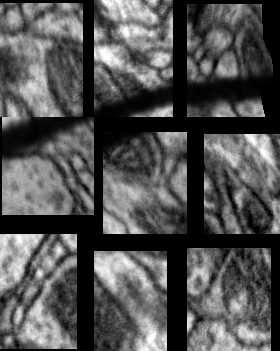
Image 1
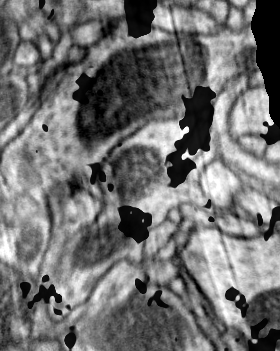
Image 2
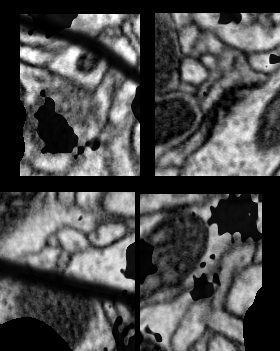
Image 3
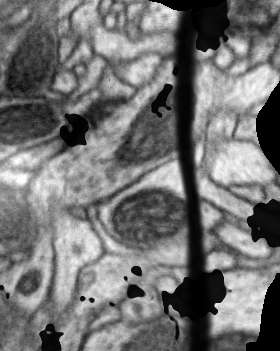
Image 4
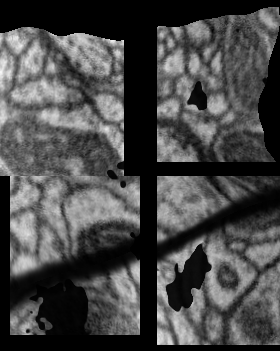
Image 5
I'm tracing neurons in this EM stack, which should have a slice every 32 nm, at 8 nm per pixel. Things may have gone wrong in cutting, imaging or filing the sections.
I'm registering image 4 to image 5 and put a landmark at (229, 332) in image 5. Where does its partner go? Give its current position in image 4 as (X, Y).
(18, 340)

